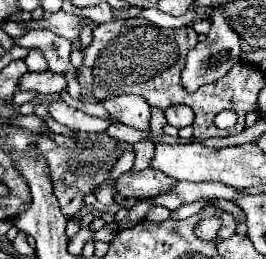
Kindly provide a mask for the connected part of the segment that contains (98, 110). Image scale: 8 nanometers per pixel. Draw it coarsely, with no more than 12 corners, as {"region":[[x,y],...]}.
{"region":[[67,89],[61,91],[62,99],[73,108],[91,116],[119,123],[107,113],[101,103],[85,104],[70,97]]}

